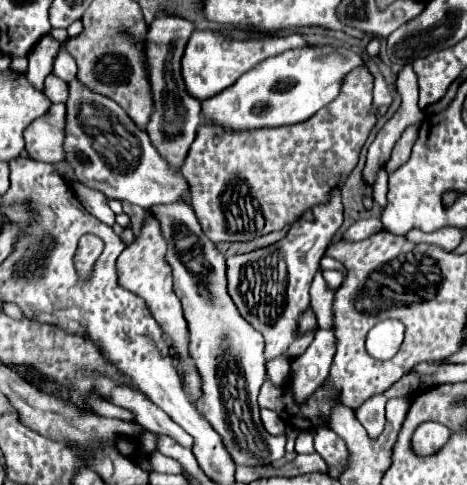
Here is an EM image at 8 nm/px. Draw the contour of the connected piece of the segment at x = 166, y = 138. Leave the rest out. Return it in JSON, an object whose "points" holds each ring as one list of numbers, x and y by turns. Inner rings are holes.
{"points":[[157,16,147,32,147,60,149,60,149,80,153,92,153,114,147,124,147,134,151,142,159,150,159,154,175,168,183,164,183,156,187,156,187,148,195,140,195,132,201,124,201,102,187,96,183,90,183,78,179,72,179,60,183,56,183,48,193,32,193,24,173,16]]}

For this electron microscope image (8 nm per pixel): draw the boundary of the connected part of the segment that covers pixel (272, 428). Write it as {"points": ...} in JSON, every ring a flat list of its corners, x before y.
{"points":[[263,408,263,410,261,410,261,420,263,420,263,426,267,428,269,434,279,436,279,434,285,432,285,422,279,418,279,414,277,414,275,410]]}

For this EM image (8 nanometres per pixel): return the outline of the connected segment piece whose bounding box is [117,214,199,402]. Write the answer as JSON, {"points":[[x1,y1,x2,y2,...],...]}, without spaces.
{"points":[[147,214,145,226,143,226,141,234,137,236,135,244,127,246,121,252,121,256,117,258,117,278,119,278,119,286,121,288,125,288,125,290,129,290,135,296,145,300,145,304,151,310,153,318,159,322,159,326,165,332,165,336,173,342,173,350,179,354,181,368,185,372,187,392,189,392,191,400,195,402,199,398,199,374,195,374,195,366,191,362,187,362,187,358,189,358,189,354,187,354,187,322,183,318,181,302,179,302,179,298,173,292,171,268,169,268,169,264,163,258,165,252,167,252,167,242,163,240,163,236,159,232,159,222]]}

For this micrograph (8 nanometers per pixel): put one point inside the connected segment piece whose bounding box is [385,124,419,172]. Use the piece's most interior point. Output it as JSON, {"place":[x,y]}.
{"place":[400,153]}

